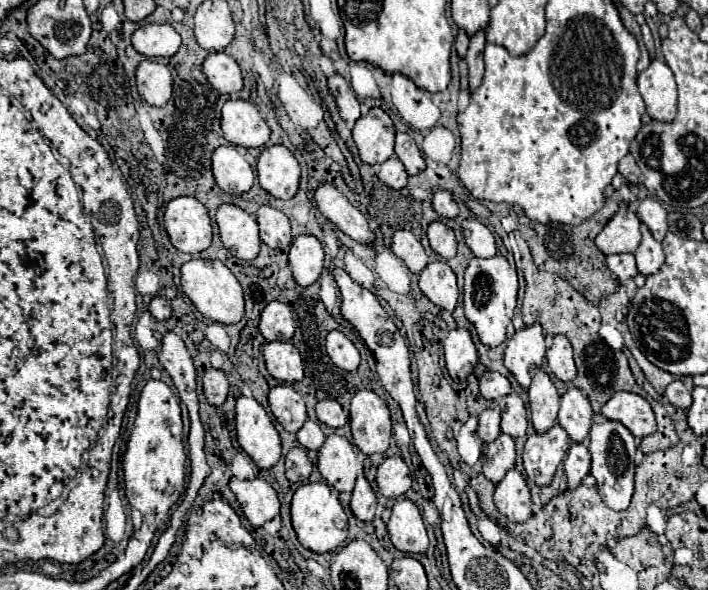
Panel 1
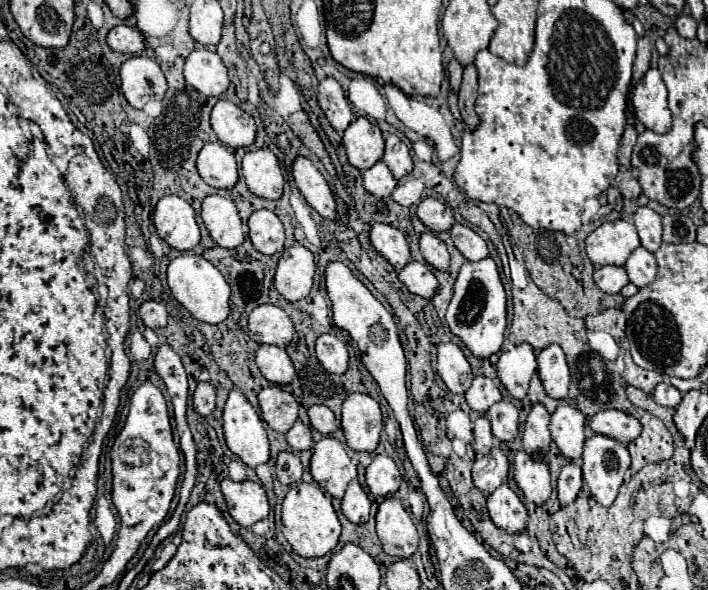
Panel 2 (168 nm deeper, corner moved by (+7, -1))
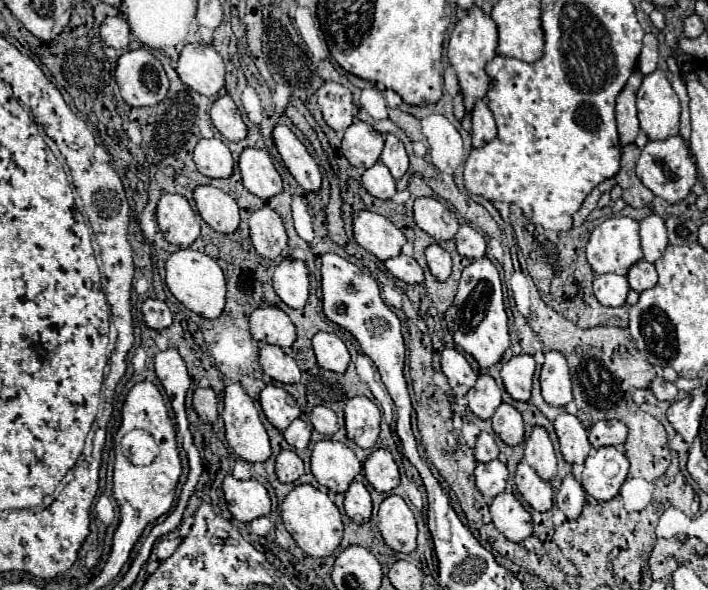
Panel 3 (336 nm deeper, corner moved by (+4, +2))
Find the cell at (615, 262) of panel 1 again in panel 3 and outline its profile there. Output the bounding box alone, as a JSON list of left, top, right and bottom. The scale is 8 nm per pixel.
[593,273,629,307]

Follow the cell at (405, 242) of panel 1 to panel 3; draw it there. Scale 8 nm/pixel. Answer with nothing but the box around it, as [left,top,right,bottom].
[353,211,407,261]

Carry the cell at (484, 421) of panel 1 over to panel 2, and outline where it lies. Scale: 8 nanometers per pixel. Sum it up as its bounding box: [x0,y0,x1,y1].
[474,416,496,454]

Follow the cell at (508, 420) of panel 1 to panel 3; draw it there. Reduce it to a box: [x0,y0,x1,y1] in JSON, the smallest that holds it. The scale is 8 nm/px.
[491,403,523,445]

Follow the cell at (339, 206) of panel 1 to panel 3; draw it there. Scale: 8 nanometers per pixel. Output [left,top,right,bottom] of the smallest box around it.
[273,125,321,193]

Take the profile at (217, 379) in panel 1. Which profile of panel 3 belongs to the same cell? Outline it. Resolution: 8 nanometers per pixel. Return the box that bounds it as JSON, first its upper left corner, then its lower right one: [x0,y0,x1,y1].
[193,387,217,423]

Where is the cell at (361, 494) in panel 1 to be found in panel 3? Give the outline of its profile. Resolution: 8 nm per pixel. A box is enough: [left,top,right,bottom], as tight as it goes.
[345,481,372,523]

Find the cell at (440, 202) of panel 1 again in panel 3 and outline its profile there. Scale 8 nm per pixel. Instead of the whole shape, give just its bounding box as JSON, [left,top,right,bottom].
[413,197,459,241]

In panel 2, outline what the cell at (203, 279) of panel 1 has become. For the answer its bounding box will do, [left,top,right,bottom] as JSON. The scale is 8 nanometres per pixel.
[168,254,230,324]

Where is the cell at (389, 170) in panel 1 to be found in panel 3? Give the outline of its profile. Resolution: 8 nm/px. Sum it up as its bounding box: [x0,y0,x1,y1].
[363,161,397,199]

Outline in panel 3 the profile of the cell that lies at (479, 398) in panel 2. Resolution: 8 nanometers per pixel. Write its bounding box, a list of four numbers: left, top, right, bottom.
[465,375,501,419]

